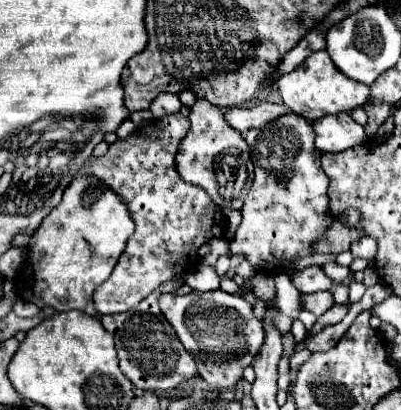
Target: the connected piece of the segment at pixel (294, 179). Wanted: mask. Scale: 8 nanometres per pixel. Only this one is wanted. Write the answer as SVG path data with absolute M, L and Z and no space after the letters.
M286 114L276 118L274 122L266 124L264 128L252 128L244 134L250 152L252 152L252 162L256 166L256 178L252 184L252 190L248 192L244 206L240 210L242 222L236 230L236 236L230 244L232 254L244 254L258 270L268 270L272 272L274 268L278 270L280 266L266 266L266 264L276 264L282 256L298 256L304 258L312 254L312 240L320 238L326 228L330 226L332 218L326 214L328 210L328 176L324 174L318 158L318 150L314 150L314 130L310 122L304 118L298 118L298 114Z

